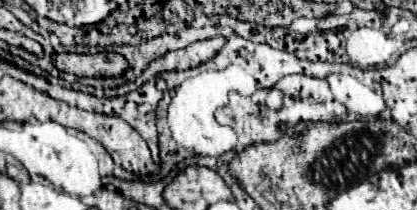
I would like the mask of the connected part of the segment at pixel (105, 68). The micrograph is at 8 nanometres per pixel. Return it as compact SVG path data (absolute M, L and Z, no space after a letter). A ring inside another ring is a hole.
M61 53L55 59L55 67L77 77L121 77L129 63L123 55L117 53L97 53L97 55L77 55Z

